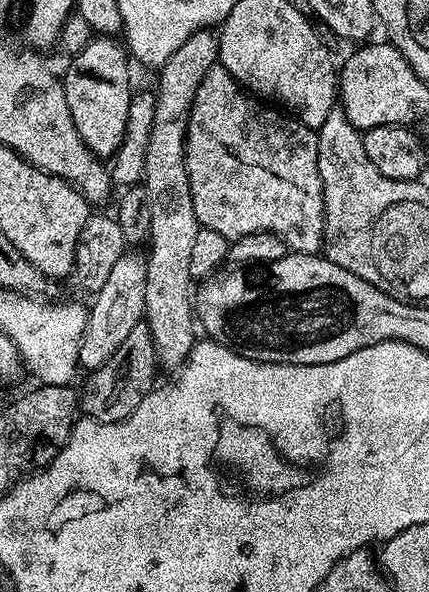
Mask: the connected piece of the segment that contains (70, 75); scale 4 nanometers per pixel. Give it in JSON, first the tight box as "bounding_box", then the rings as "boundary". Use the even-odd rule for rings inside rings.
{"bounding_box":[63,35,130,159],"boundary":[[[97,35],[87,43],[87,47],[72,54],[70,61],[73,62],[69,70],[63,73],[63,84],[67,107],[71,109],[71,119],[75,121],[75,131],[94,156],[100,159],[112,158],[123,143],[129,122],[130,58],[120,40],[109,35]]]}

